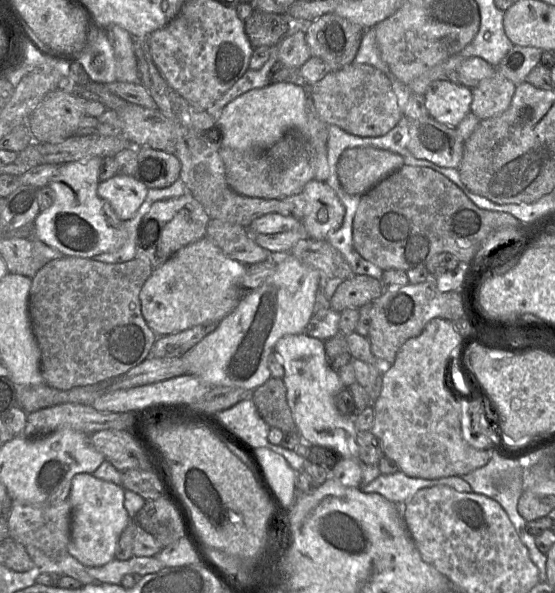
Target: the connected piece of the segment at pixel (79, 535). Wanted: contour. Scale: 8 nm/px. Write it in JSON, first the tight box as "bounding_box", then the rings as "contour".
{"bounding_box":[67,474,131,567],"contour":[[[76,474],[71,483],[70,541],[67,552],[86,567],[103,566],[114,558],[121,534],[131,522],[124,506],[124,488],[94,477],[92,474]]]}

